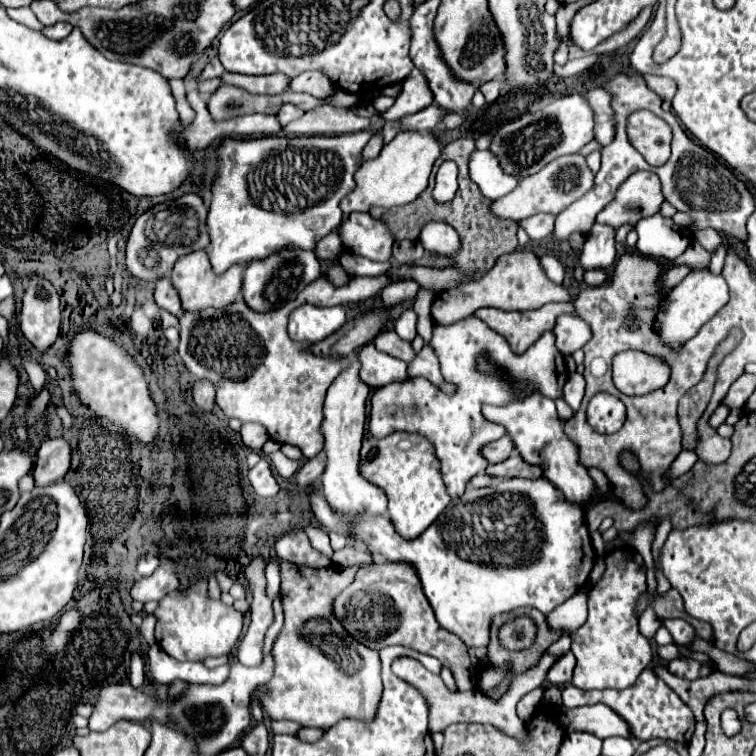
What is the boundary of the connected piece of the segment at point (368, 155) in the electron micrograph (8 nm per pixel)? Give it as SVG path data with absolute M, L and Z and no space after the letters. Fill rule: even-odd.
M374 135L374 137L368 141L368 145L362 149L362 159L364 159L364 161L374 159L374 157L380 153L380 149L382 149L382 135Z

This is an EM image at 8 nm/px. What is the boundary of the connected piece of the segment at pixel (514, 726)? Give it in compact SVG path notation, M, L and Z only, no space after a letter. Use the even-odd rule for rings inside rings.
M562 635L558 641L554 641L544 653L542 657L538 659L536 665L528 667L524 673L516 673L512 677L512 683L508 685L508 691L498 699L490 699L490 697L484 697L484 693L480 691L448 691L448 687L444 685L444 681L430 673L420 661L416 659L410 659L410 657L398 657L394 663L392 663L392 671L394 675L398 675L402 681L414 685L416 689L420 689L426 697L428 697L428 707L430 707L430 723L428 723L428 729L430 733L436 733L436 731L444 731L448 725L452 723L484 723L484 725L492 725L496 729L500 729L502 733L518 739L520 743L528 743L530 741L530 733L526 733L526 725L524 721L518 719L516 715L516 703L532 689L536 687L542 687L544 685L544 673L552 667L552 661L556 661L556 657L564 655L566 651L570 651L570 637L568 635Z

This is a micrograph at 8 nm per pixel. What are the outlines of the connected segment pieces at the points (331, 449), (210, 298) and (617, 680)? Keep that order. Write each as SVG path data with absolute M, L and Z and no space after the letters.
M354 355L352 363L332 381L326 401L324 401L324 421L320 431L324 435L324 451L326 451L326 469L322 475L322 495L328 505L340 513L342 517L360 517L362 513L370 515L386 515L386 497L382 489L368 485L358 471L360 463L360 445L366 421L366 397L370 387L360 379L360 361Z
M190 253L188 257L182 257L174 265L170 279L172 279L172 285L178 291L178 297L182 301L182 309L196 313L196 311L202 311L202 309L208 309L208 307L222 309L222 307L230 305L232 301L236 301L238 295L240 295L242 273L244 273L244 265L234 265L224 275L216 275L216 273L212 273L212 267L210 267L206 253Z
M614 549L606 555L606 571L588 593L588 619L572 637L572 653L578 663L572 685L578 689L626 689L652 661L650 641L638 631L638 619L632 605L646 591L646 565L638 551Z

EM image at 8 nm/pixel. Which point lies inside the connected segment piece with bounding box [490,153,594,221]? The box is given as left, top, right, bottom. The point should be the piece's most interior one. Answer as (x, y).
(567, 178)

